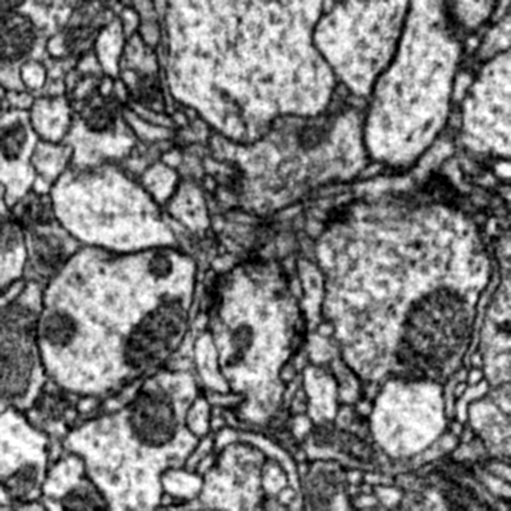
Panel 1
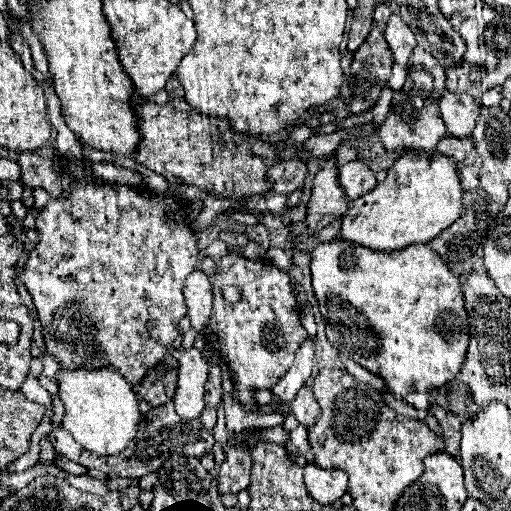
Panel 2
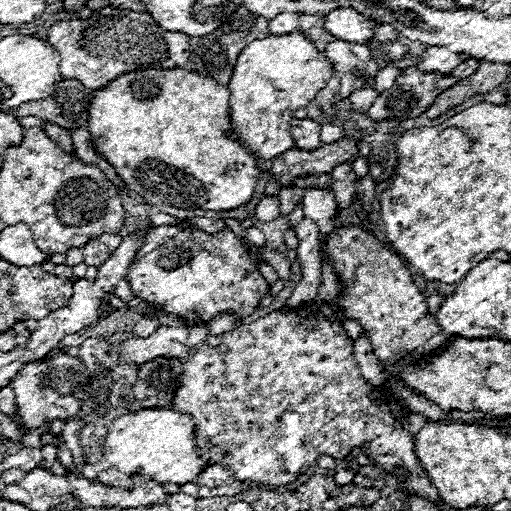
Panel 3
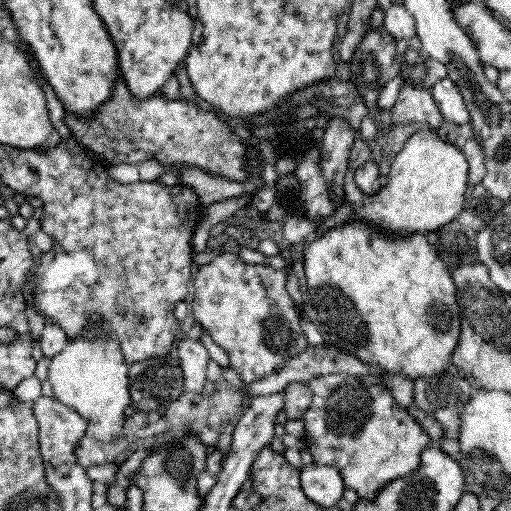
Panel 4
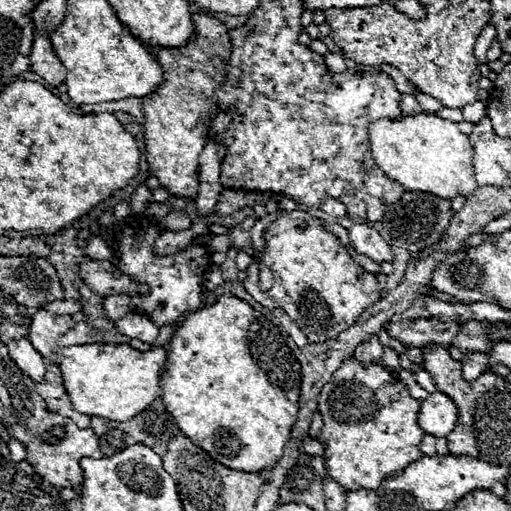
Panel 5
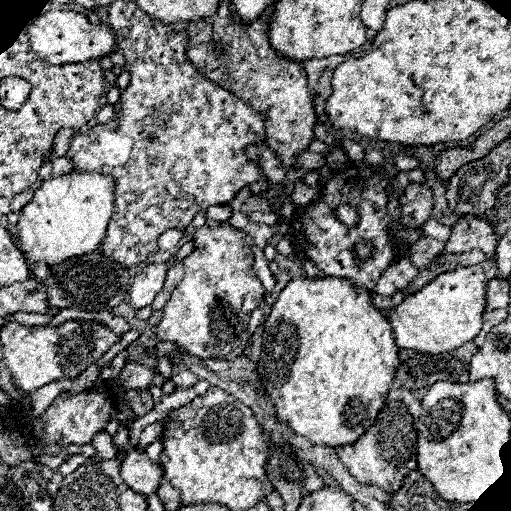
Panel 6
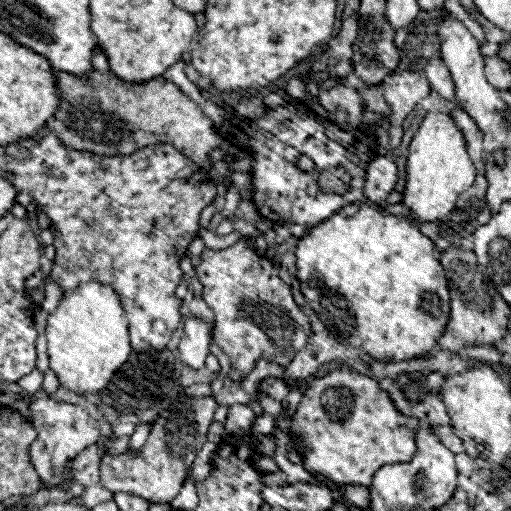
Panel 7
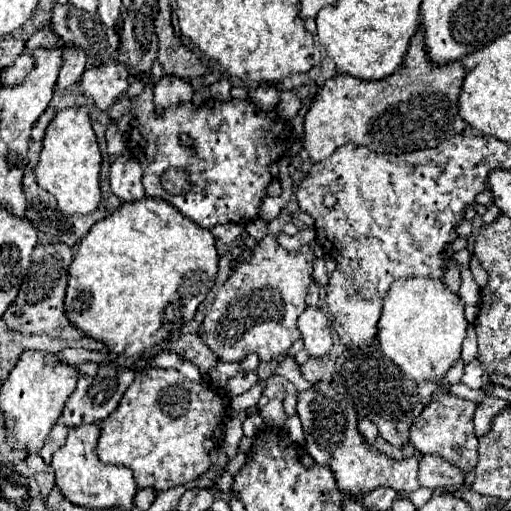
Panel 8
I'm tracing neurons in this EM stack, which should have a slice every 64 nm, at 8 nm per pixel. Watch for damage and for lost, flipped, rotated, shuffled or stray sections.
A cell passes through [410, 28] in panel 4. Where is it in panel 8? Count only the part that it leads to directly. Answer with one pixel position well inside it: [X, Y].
[109, 8]

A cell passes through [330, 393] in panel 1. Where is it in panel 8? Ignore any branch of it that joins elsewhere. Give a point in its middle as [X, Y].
[317, 337]

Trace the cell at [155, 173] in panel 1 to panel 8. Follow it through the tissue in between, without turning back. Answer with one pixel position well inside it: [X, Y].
[126, 176]

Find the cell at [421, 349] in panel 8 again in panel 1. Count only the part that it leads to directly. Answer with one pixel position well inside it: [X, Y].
[408, 416]

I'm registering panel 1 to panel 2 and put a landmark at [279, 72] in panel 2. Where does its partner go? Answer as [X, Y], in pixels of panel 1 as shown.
[231, 72]

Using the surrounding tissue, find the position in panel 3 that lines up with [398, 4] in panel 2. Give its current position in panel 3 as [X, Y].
[463, 54]

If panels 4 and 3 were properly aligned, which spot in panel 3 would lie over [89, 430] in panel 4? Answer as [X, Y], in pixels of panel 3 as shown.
[128, 459]

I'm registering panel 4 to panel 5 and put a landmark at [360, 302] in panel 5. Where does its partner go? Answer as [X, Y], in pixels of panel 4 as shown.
[251, 370]

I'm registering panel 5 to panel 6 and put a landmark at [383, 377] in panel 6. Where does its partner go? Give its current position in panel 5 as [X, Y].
[184, 417]

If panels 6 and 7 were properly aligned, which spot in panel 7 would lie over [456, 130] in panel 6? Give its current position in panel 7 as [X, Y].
[323, 28]

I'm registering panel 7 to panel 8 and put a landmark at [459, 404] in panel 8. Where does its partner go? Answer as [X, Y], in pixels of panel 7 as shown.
[51, 404]

